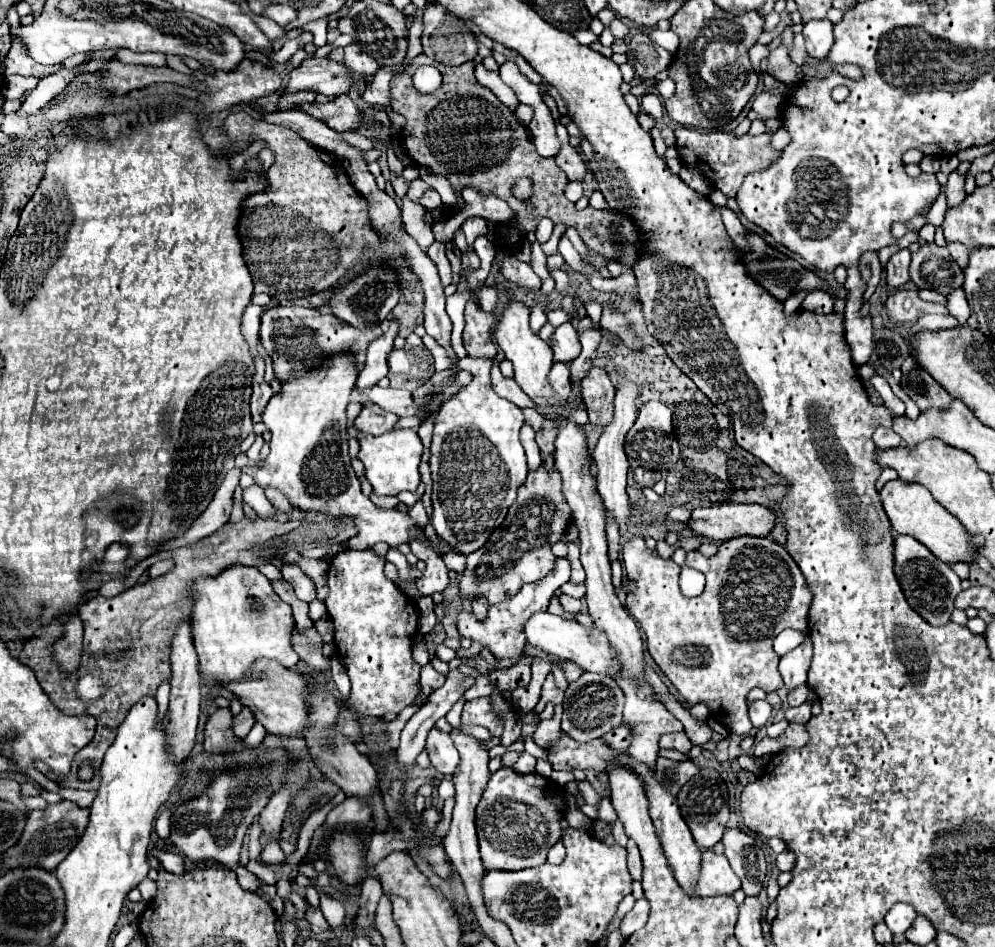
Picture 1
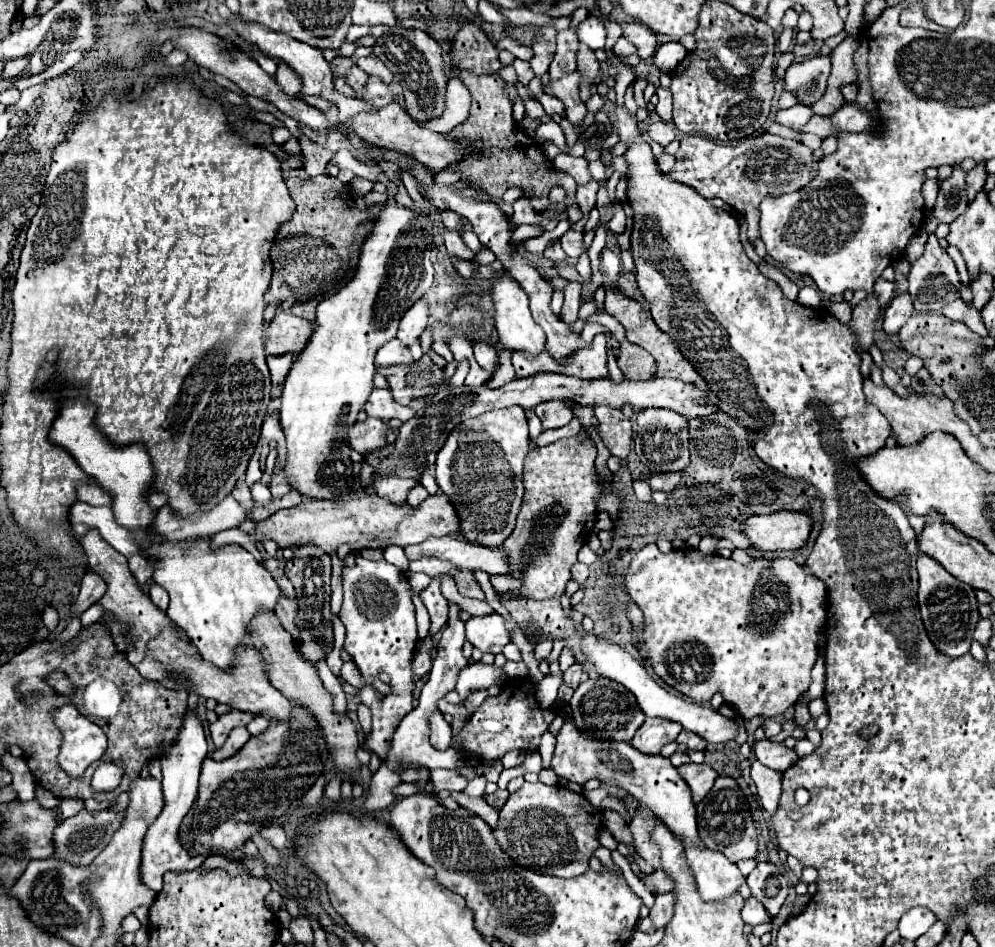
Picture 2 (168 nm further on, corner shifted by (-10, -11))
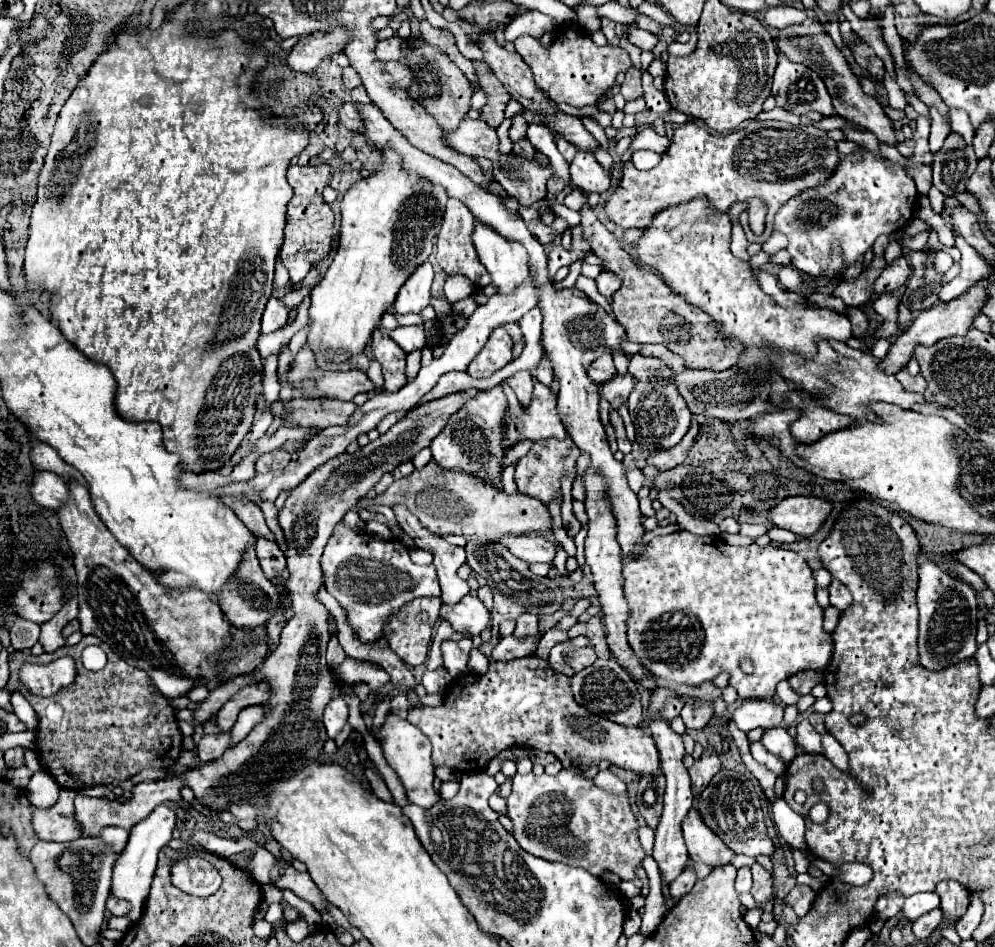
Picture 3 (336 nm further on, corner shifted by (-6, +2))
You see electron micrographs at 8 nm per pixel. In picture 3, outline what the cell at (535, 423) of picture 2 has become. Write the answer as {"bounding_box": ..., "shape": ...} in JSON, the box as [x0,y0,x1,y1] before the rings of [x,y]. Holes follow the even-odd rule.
{"bounding_box":[504,370,534,408],"shape":[[[526,370],[516,372],[514,376],[506,378],[504,382],[514,390],[514,394],[516,394],[518,400],[520,400],[520,404],[526,408],[528,402],[530,402],[530,396],[532,396],[532,386],[534,386],[530,372],[526,372]]]}

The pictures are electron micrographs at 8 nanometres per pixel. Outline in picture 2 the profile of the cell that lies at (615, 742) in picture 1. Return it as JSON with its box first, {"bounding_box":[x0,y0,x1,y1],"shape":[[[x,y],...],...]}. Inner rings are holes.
{"bounding_box":[630,719,682,755],"shape":[[[646,719],[644,725],[632,737],[630,745],[640,753],[656,755],[666,743],[672,743],[680,731],[682,727],[668,719]]]}

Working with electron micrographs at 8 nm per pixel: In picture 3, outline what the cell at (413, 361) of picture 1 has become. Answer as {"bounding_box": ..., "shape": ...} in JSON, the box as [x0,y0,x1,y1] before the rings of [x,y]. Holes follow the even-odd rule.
{"bounding_box":[372,328,406,392],"shape":[[[376,328],[374,332],[372,352],[374,352],[374,358],[382,364],[384,388],[388,392],[396,392],[396,388],[402,388],[406,384],[406,374],[404,374],[406,354],[400,352],[398,344],[392,342],[388,336],[384,336],[380,328]]]}

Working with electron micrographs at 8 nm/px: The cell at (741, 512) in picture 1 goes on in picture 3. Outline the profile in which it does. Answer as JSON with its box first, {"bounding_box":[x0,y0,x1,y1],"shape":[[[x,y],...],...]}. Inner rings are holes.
{"bounding_box":[768,496,832,536],"shape":[[[814,496],[784,498],[768,512],[768,520],[800,536],[812,536],[820,530],[832,512],[832,502]]]}

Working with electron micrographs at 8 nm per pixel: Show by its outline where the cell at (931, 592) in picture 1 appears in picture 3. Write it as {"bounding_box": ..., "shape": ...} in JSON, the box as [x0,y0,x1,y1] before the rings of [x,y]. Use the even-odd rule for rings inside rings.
{"bounding_box":[918,558,978,672],"shape":[[[920,558],[918,580],[918,610],[920,610],[920,634],[918,634],[918,660],[932,672],[944,670],[960,660],[968,660],[976,654],[976,626],[978,626],[978,600],[970,584],[958,582],[944,574],[936,564]]]}

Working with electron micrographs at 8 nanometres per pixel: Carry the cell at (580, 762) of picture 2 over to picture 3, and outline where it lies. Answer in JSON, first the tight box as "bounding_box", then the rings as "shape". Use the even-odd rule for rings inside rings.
{"bounding_box":[408,636,660,774],"shape":[[[492,636],[490,642],[480,644],[480,652],[488,658],[490,666],[486,674],[466,674],[458,676],[444,690],[444,700],[440,706],[414,706],[408,712],[408,722],[418,726],[432,742],[432,764],[448,766],[454,772],[480,772],[488,762],[506,748],[534,748],[542,752],[556,754],[558,760],[578,760],[582,766],[600,764],[600,760],[610,760],[614,766],[638,772],[654,774],[660,768],[660,758],[656,744],[648,730],[636,726],[620,726],[610,720],[592,716],[586,708],[576,704],[570,688],[570,678],[552,670],[546,658],[526,656],[508,662],[496,662],[490,658],[492,648],[500,642],[500,636]]]}

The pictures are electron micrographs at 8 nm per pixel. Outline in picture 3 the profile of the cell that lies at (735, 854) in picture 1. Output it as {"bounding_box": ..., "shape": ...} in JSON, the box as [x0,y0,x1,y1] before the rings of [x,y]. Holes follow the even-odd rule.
{"bounding_box":[752,864,774,902],"shape":[[[760,864],[752,866],[752,876],[754,876],[754,884],[752,884],[752,896],[756,902],[766,902],[772,898],[772,886],[774,880],[770,876],[768,870],[764,870]]]}

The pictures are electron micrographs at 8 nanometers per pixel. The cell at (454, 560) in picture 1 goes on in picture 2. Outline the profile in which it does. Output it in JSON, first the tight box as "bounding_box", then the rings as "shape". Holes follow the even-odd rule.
{"bounding_box":[490,575,522,592],"shape":[[[491,575],[490,583],[497,592],[517,592],[522,585],[520,579],[514,579],[513,577],[508,577],[505,575]]]}

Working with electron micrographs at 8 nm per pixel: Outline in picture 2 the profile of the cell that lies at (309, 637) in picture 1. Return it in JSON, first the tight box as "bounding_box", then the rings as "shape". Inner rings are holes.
{"bounding_box":[274,597,302,639],"shape":[[[282,597],[280,601],[278,601],[278,605],[276,605],[276,609],[274,609],[274,613],[276,613],[276,617],[280,619],[280,623],[282,623],[282,627],[296,639],[296,637],[300,637],[302,635],[302,629],[300,629],[300,625],[296,623],[296,613],[298,613],[298,605],[294,603],[294,601],[290,601],[290,599],[286,599],[286,597]]]}

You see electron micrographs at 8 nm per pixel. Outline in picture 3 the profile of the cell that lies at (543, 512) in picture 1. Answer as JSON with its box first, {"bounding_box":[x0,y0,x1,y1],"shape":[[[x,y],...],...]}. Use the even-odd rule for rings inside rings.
{"bounding_box":[514,438,580,504],"shape":[[[546,438],[538,440],[530,452],[516,462],[516,472],[514,472],[514,482],[520,488],[520,492],[528,496],[538,496],[544,504],[550,502],[552,494],[560,492],[560,480],[566,476],[572,476],[576,472],[576,460],[580,456],[580,450],[572,442],[572,438],[556,440],[556,438]],[[566,470],[566,472],[564,472]]]}

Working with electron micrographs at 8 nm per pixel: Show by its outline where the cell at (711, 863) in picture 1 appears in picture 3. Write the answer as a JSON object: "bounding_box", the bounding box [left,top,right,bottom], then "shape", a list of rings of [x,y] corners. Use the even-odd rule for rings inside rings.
{"bounding_box":[682,808,734,868],"shape":[[[692,808],[682,822],[682,832],[692,860],[700,860],[712,868],[718,868],[734,858],[734,852],[716,834],[712,834],[710,828],[706,828],[696,808]]]}

